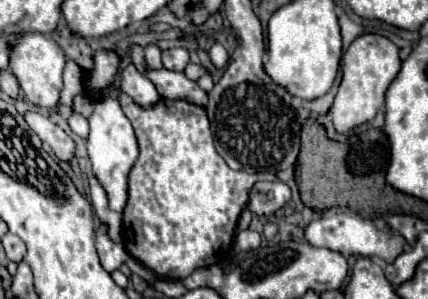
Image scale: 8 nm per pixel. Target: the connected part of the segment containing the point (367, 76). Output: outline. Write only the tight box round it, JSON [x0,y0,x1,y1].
[333,33,401,133]

